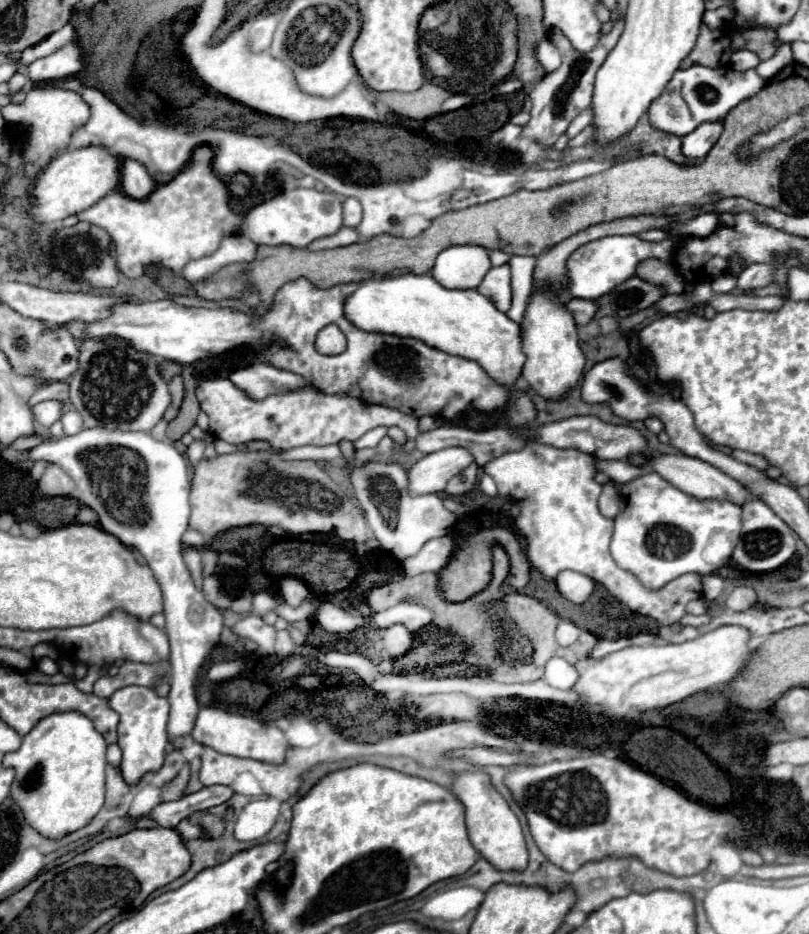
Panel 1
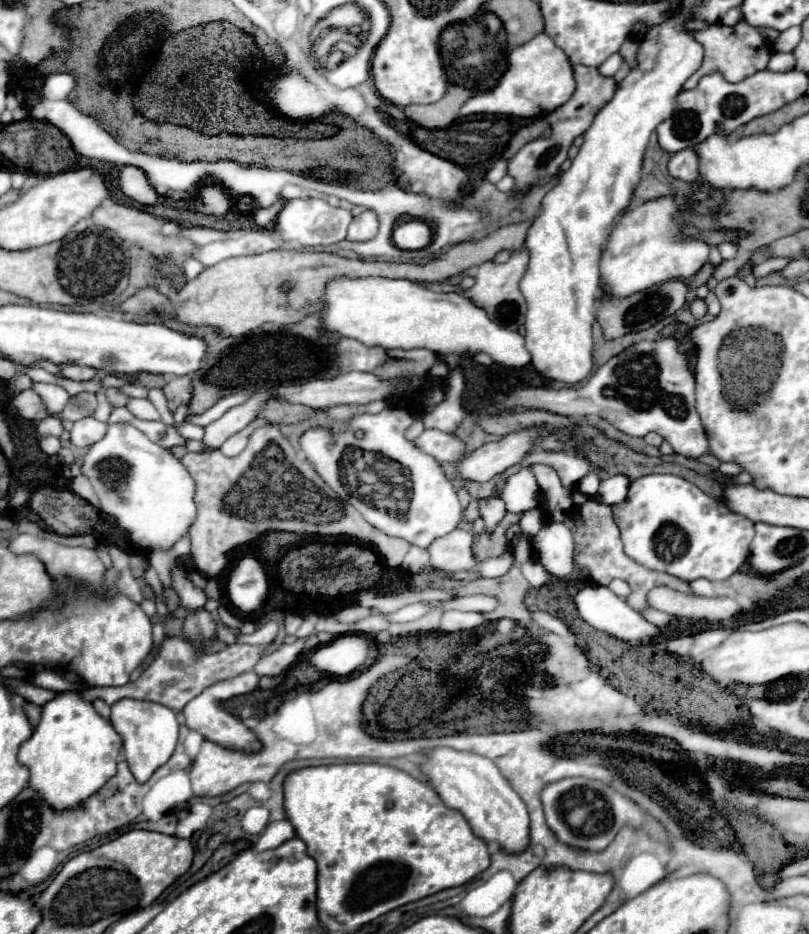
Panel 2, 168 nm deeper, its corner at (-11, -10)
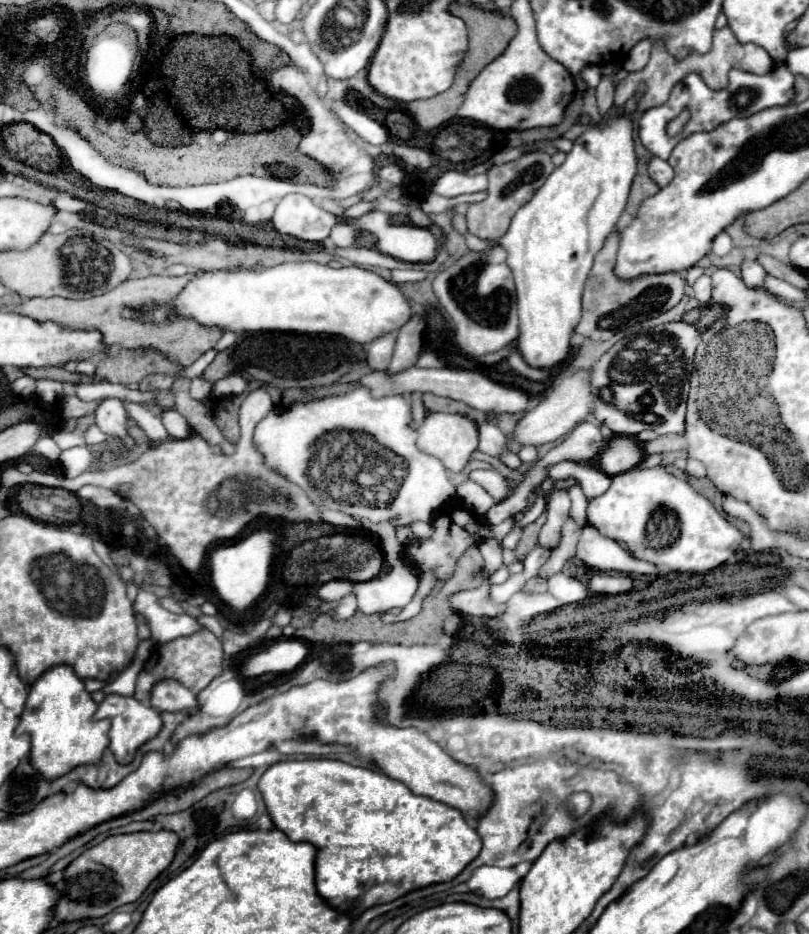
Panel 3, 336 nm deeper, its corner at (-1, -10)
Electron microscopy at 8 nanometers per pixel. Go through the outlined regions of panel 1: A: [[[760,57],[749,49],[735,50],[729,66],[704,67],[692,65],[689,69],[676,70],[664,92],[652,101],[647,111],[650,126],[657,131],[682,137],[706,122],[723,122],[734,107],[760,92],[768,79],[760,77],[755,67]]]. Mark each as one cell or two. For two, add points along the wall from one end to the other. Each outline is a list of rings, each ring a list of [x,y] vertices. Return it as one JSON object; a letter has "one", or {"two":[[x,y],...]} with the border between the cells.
{"A":{"two":[[730,66],[737,70],[754,68]]}}

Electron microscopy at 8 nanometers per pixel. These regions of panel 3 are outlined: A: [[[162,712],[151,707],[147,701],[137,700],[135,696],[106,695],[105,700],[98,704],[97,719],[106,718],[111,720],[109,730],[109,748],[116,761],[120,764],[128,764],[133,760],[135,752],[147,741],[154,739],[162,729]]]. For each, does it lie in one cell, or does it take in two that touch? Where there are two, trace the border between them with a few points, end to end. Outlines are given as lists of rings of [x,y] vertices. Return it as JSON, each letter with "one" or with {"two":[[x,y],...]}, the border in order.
{"A":"one"}

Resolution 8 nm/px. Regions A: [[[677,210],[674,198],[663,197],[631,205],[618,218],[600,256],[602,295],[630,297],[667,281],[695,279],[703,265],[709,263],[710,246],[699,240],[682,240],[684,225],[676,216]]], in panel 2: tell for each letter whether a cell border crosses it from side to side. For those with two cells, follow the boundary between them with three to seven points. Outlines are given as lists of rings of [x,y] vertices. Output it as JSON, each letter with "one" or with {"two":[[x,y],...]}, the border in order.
{"A":"one"}

